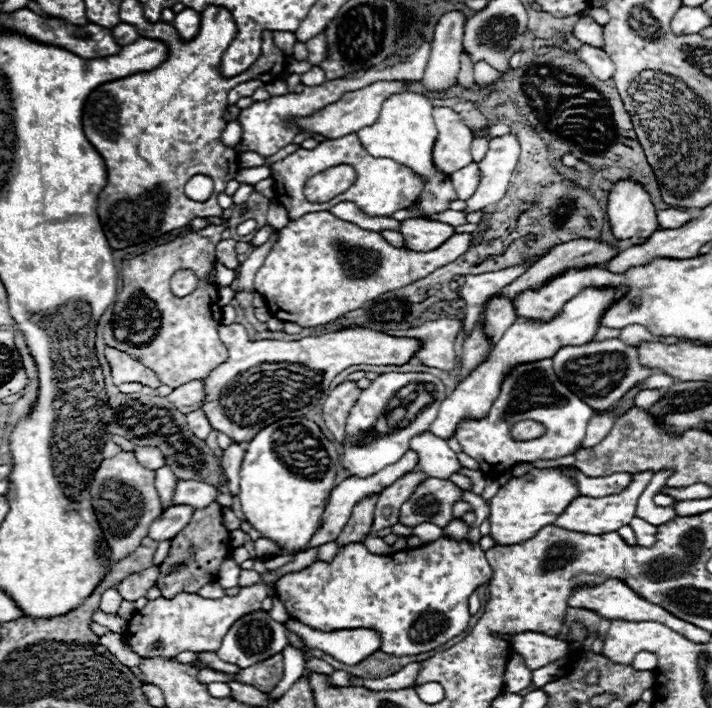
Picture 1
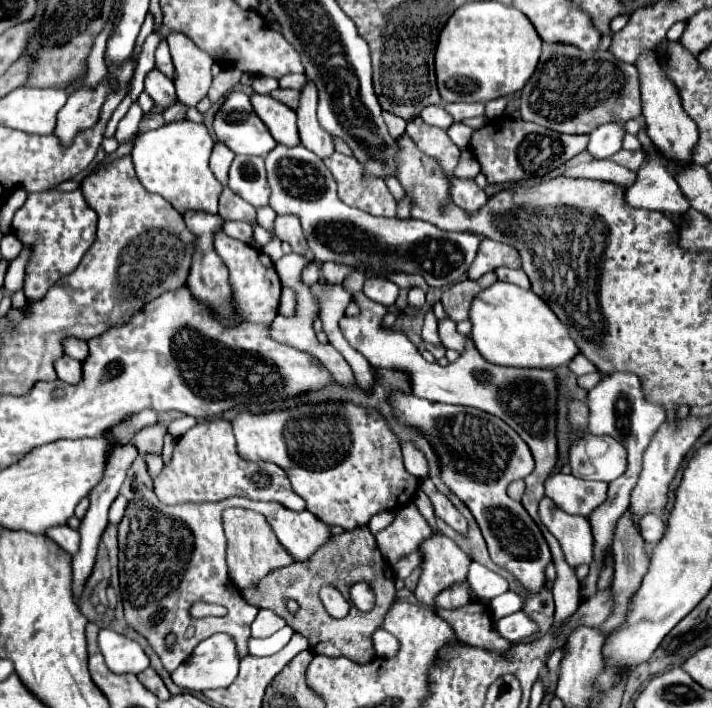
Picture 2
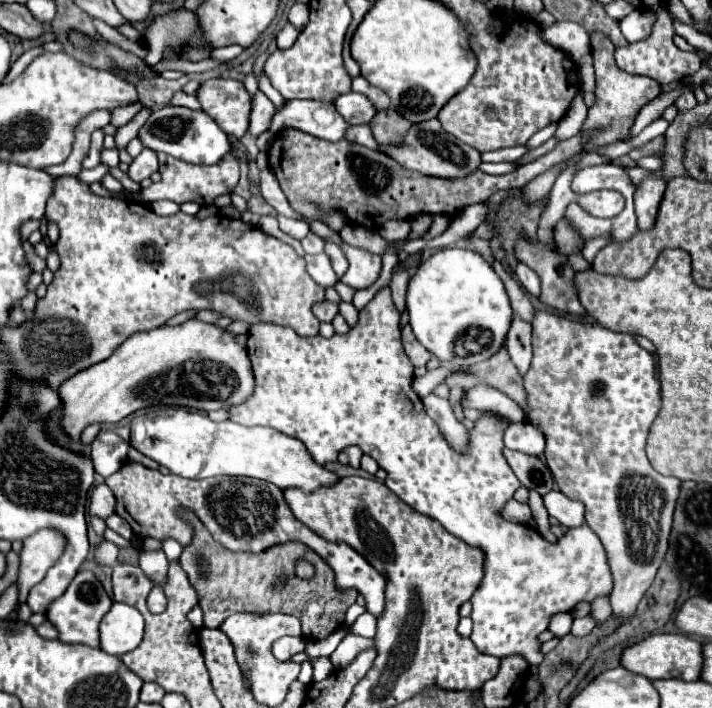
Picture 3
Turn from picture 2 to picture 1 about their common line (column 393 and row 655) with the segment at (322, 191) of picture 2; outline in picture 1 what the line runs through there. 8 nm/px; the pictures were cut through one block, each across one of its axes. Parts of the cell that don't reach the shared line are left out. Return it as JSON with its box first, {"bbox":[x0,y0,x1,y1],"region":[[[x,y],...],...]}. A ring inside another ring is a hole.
{"bbox":[218,610,288,668],"region":[[[256,610],[250,612],[242,618],[238,618],[238,622],[234,622],[234,626],[230,626],[228,634],[222,640],[222,646],[218,648],[218,656],[226,662],[238,664],[240,668],[248,668],[260,660],[266,660],[278,652],[282,652],[288,646],[288,634],[286,634],[286,626],[272,620],[268,612],[264,610]]]}

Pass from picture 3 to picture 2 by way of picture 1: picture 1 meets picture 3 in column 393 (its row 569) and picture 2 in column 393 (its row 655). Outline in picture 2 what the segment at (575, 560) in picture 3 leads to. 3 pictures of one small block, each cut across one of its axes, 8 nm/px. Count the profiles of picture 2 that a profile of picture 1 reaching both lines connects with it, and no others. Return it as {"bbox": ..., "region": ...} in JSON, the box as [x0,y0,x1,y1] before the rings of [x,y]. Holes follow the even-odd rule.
{"bbox":[390,390,552,620],"region":[[[400,390],[390,394],[390,404],[398,422],[418,428],[420,434],[432,444],[440,460],[440,480],[468,506],[476,518],[492,562],[506,568],[524,590],[524,594],[504,592],[492,598],[490,612],[494,620],[524,610],[526,598],[540,594],[546,586],[544,570],[552,562],[548,542],[536,522],[526,514],[520,502],[506,494],[510,482],[525,479],[534,472],[530,448],[506,422],[478,408],[430,402],[412,394],[402,394]]]}

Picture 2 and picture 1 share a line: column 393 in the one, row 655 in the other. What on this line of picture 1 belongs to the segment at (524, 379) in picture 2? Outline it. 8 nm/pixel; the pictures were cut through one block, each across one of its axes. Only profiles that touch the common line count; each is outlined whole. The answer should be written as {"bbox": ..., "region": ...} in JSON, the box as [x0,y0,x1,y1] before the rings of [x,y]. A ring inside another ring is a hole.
{"bbox":[284,618,380,666],"region":[[[290,618],[284,624],[290,632],[298,634],[304,640],[308,650],[322,650],[348,666],[362,662],[380,648],[380,634],[376,634],[374,630],[358,628],[358,630],[322,632],[322,630],[312,630],[310,626]]]}

